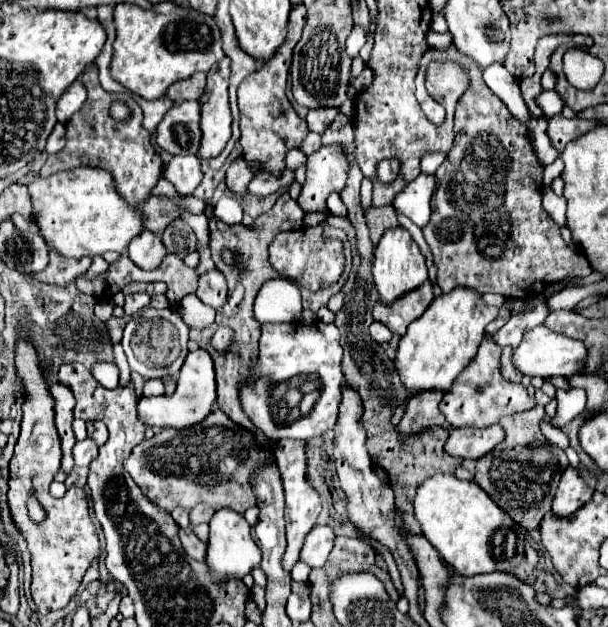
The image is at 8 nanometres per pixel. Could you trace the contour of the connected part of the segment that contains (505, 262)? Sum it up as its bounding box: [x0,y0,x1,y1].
[415,42,591,300]

